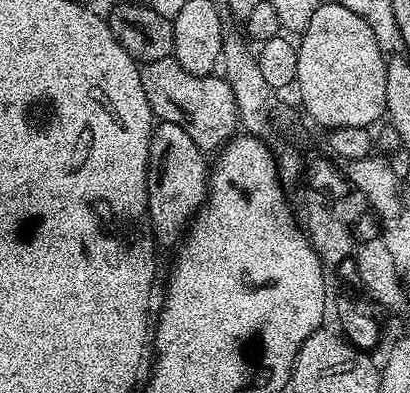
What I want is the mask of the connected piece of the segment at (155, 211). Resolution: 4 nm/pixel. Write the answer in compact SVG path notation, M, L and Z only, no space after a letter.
M159 122L152 129L147 161L147 218L160 243L178 243L203 206L209 181L209 162L203 158L206 158L205 151L193 144L193 136L185 128Z

